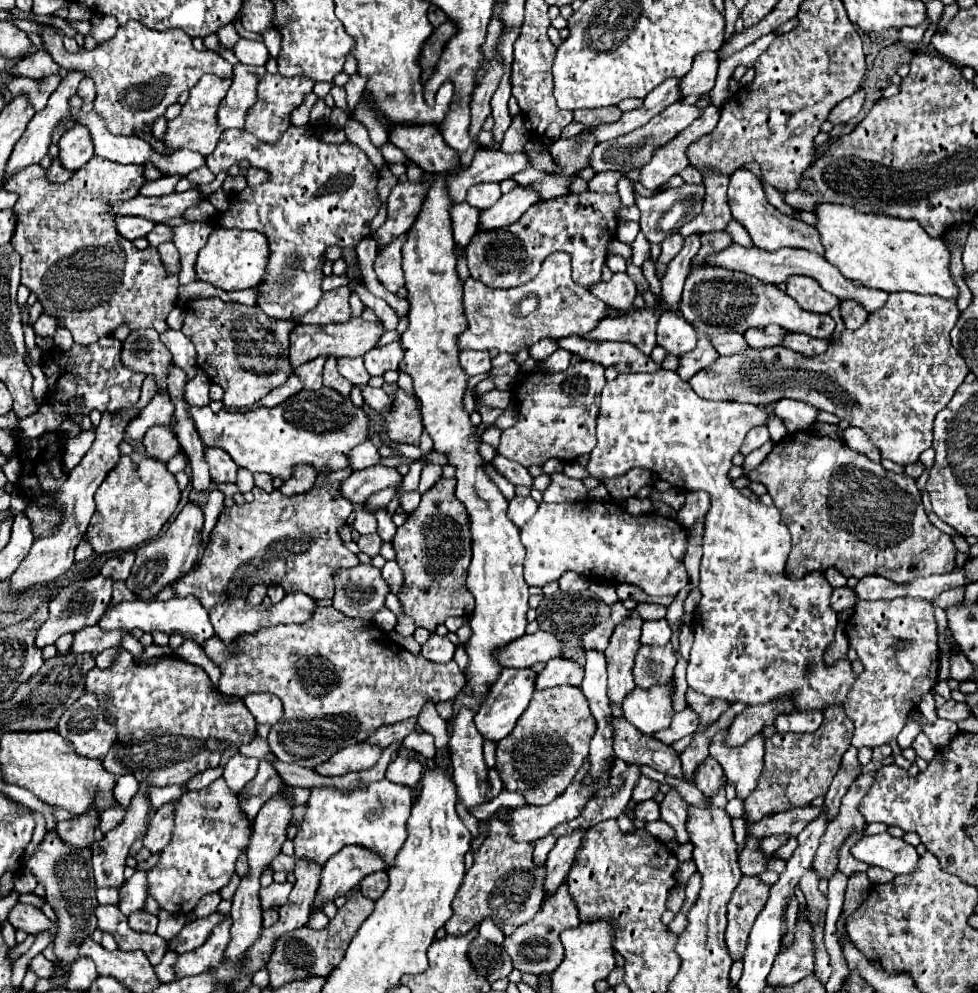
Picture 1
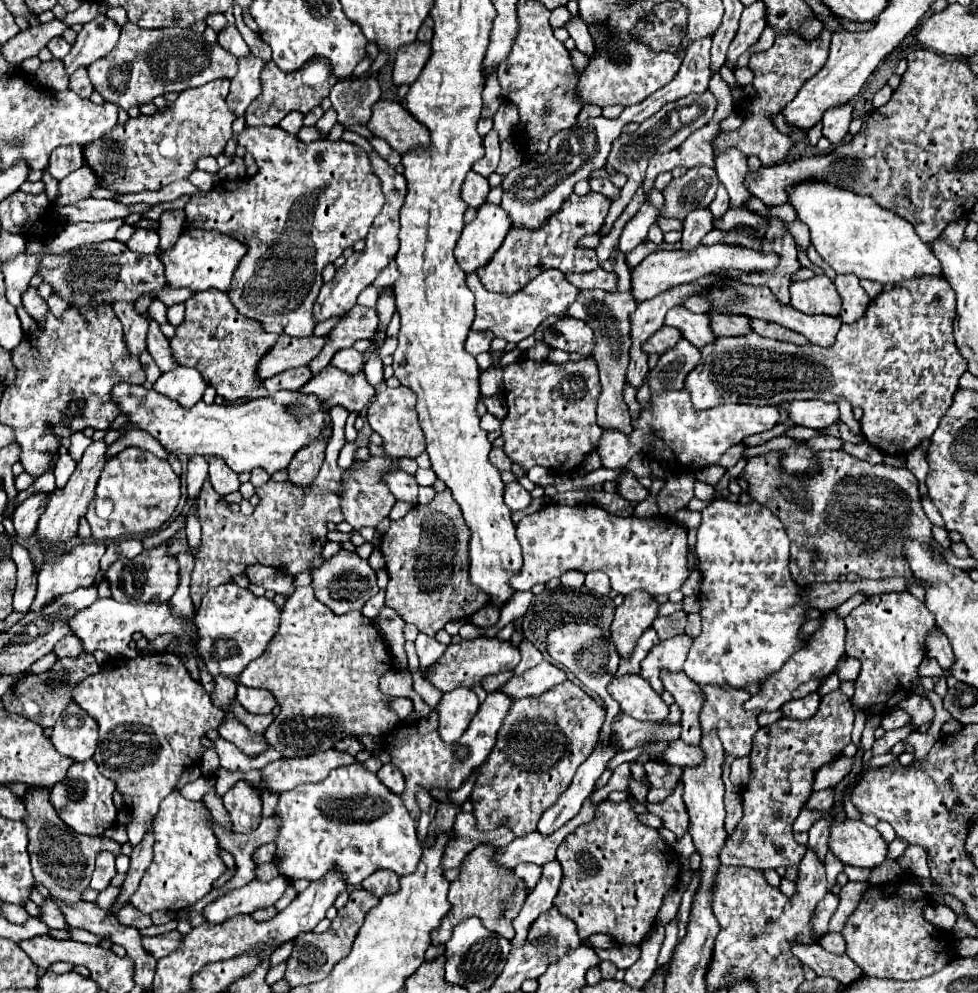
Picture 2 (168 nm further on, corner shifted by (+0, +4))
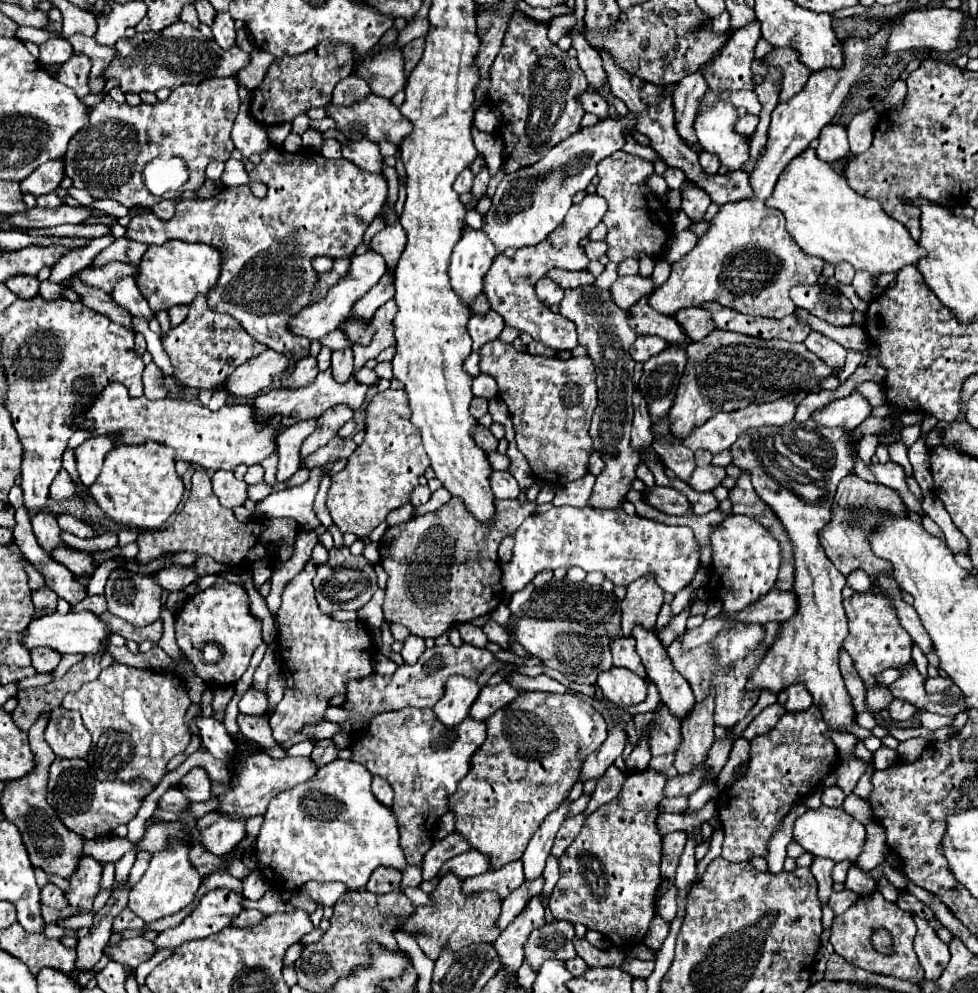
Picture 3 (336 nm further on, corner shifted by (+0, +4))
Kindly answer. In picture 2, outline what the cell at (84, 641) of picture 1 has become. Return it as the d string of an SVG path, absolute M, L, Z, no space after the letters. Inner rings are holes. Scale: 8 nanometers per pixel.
M66 636L64 640L60 640L54 646L54 652L56 652L58 658L64 658L64 656L80 656L82 654L82 644L78 644L78 638L76 636Z

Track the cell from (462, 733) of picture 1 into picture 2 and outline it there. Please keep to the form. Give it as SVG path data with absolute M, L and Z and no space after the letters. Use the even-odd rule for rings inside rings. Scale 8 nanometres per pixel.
M456 688L452 692L446 692L438 704L438 734L446 744L454 744L458 756L466 756L466 746L460 746L458 738L462 738L470 720L474 718L474 712L478 712L478 704L480 702L476 694L468 688Z

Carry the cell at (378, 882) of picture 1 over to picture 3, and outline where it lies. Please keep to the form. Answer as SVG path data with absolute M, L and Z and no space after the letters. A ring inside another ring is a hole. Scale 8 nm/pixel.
M376 868L366 884L366 890L374 894L386 894L396 890L400 880L402 880L402 874L396 868Z

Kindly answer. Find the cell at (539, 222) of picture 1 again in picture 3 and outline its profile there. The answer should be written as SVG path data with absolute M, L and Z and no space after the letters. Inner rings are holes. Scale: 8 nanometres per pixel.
M588 194L580 204L572 204L564 222L554 232L550 232L546 240L530 248L520 248L514 258L506 258L504 254L494 258L488 274L484 276L484 294L492 310L502 314L508 326L528 332L534 340L540 340L542 344L554 350L574 350L578 346L576 326L562 314L556 314L548 306L542 306L534 292L534 284L553 268L569 271L586 270L590 260L580 248L580 240L586 238L588 232L602 220L606 210L608 210L606 200L602 200L598 194Z

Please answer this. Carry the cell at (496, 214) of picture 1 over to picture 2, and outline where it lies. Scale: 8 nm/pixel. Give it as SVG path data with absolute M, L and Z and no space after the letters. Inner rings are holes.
M482 204L478 216L464 226L464 232L456 246L456 260L464 272L488 264L494 252L500 248L506 232L510 230L510 218L500 204Z

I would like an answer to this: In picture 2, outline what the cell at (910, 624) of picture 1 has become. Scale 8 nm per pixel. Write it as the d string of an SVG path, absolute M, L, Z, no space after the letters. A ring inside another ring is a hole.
M892 592L866 598L846 618L846 654L862 662L856 678L856 692L852 706L866 714L866 718L880 716L896 708L912 694L912 682L920 680L920 664L926 658L926 634L936 624L924 602L912 594Z

